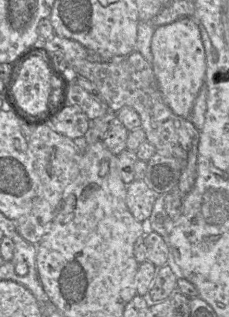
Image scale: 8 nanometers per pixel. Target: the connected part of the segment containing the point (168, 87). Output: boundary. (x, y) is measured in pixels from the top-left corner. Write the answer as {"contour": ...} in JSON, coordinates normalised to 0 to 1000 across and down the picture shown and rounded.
{"contour":[[[843,54],[686,82],[659,126],[664,215],[716,322],[751,353],[821,375],[895,262],[900,183],[873,95]]]}

